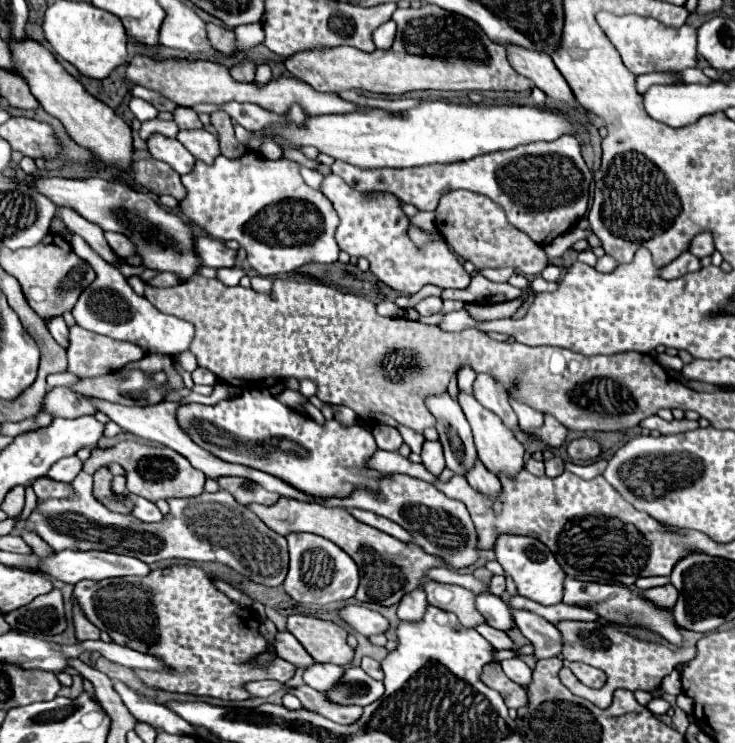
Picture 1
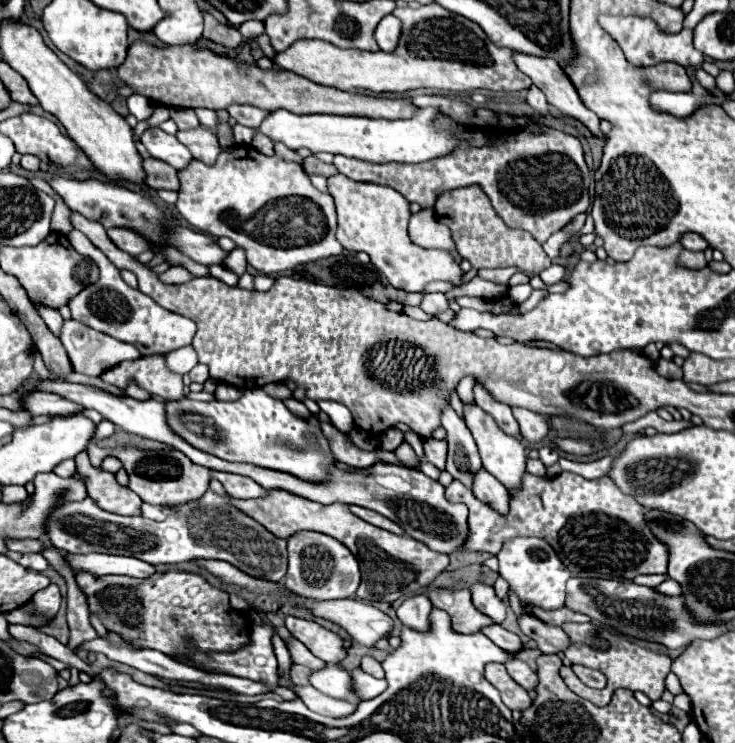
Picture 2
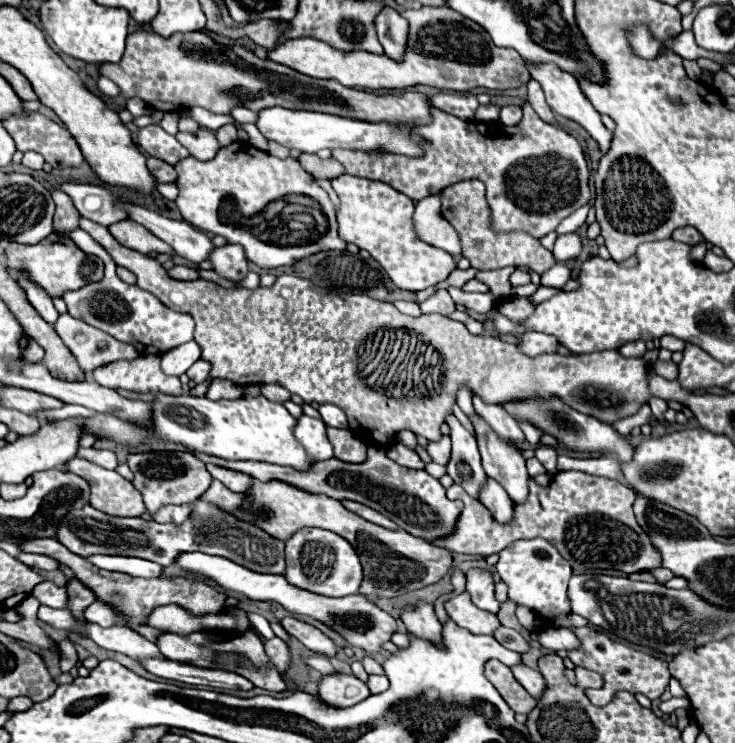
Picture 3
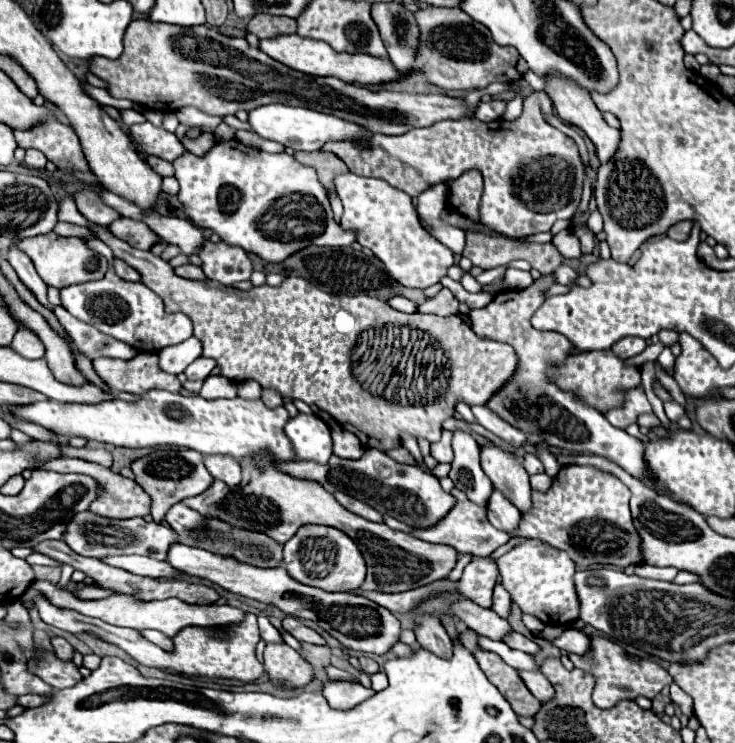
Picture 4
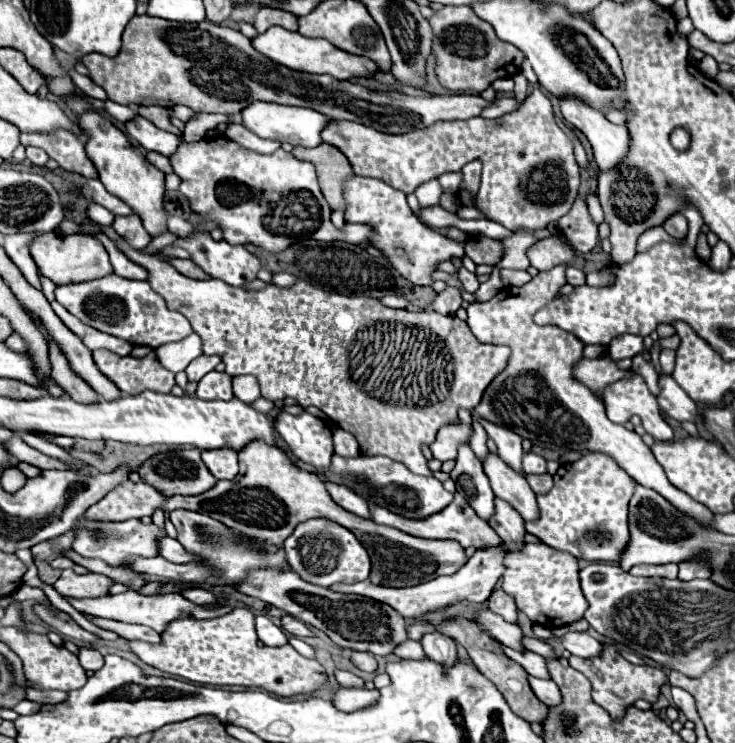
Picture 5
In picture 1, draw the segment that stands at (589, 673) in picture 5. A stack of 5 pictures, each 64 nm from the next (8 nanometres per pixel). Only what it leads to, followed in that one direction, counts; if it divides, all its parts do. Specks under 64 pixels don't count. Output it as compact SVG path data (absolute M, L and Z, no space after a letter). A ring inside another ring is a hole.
M600 620L598 622L558 622L556 628L564 636L562 654L566 660L590 664L594 668L600 668L608 676L608 684L604 688L593 689L582 684L569 668L563 667L559 672L561 682L573 694L590 700L598 708L608 708L612 704L612 692L618 688L626 688L632 692L644 690L644 692L654 694L656 690L660 690L660 682L666 674L670 674L680 662L686 662L686 660L694 658L694 654L696 654L694 648L682 648L682 650L674 652L666 646L636 640L616 626L610 626L606 622L600 624Z

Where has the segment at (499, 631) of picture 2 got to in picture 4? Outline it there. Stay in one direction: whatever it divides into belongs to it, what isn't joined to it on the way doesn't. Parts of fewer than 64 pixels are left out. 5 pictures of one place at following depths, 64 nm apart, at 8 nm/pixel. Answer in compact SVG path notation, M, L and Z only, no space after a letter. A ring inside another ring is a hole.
M512 632L510 636L506 636L504 642L510 648L516 648L516 650L522 650L522 652L528 652L528 654L538 654L542 650L534 640L530 640L530 638L526 638L526 636L518 634L518 632Z

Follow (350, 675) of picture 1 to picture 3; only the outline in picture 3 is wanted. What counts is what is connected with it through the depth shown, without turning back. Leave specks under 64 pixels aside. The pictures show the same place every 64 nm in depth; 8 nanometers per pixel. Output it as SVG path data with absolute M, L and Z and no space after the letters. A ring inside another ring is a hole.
M382 674L382 676L370 676L368 678L368 688L372 694L378 694L378 692L384 692L388 688L388 678Z

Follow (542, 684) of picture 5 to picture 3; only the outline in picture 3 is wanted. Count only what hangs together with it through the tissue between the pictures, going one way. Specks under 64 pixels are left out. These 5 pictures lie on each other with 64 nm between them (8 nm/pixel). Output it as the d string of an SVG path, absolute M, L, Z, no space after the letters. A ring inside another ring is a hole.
M520 664L520 666L512 668L512 674L528 690L528 694L532 694L536 700L544 694L544 676L540 676L538 670L532 670L532 668Z

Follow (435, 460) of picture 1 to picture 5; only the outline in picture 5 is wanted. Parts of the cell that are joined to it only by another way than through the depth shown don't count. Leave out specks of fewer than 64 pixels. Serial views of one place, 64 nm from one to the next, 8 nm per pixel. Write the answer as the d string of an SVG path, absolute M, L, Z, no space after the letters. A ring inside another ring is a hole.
M458 410L458 424L442 426L436 434L436 440L430 444L430 450L434 458L446 462L456 458L456 448L460 444L466 444L472 436L472 424L470 424L470 412Z

